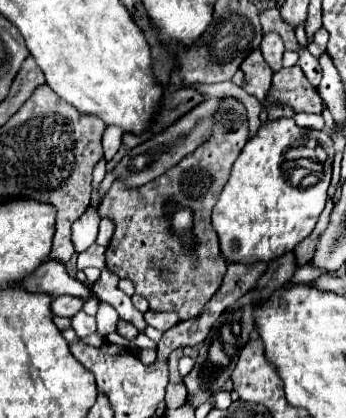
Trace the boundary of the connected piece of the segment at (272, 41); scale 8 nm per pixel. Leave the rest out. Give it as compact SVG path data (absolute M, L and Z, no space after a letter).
M271 31L267 35L263 35L263 41L261 41L261 53L265 57L265 61L269 63L272 71L279 71L283 65L281 65L281 57L283 57L283 39L279 33Z

